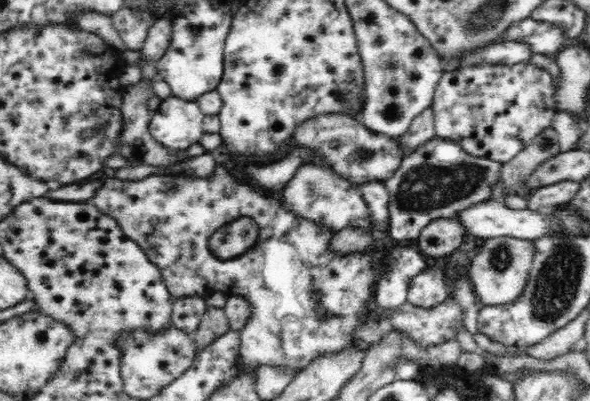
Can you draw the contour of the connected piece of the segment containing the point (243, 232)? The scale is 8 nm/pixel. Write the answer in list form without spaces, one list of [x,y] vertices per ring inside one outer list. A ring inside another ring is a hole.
[[[239,218],[211,235],[209,246],[215,256],[227,260],[251,248],[258,233],[257,224],[251,218]]]

